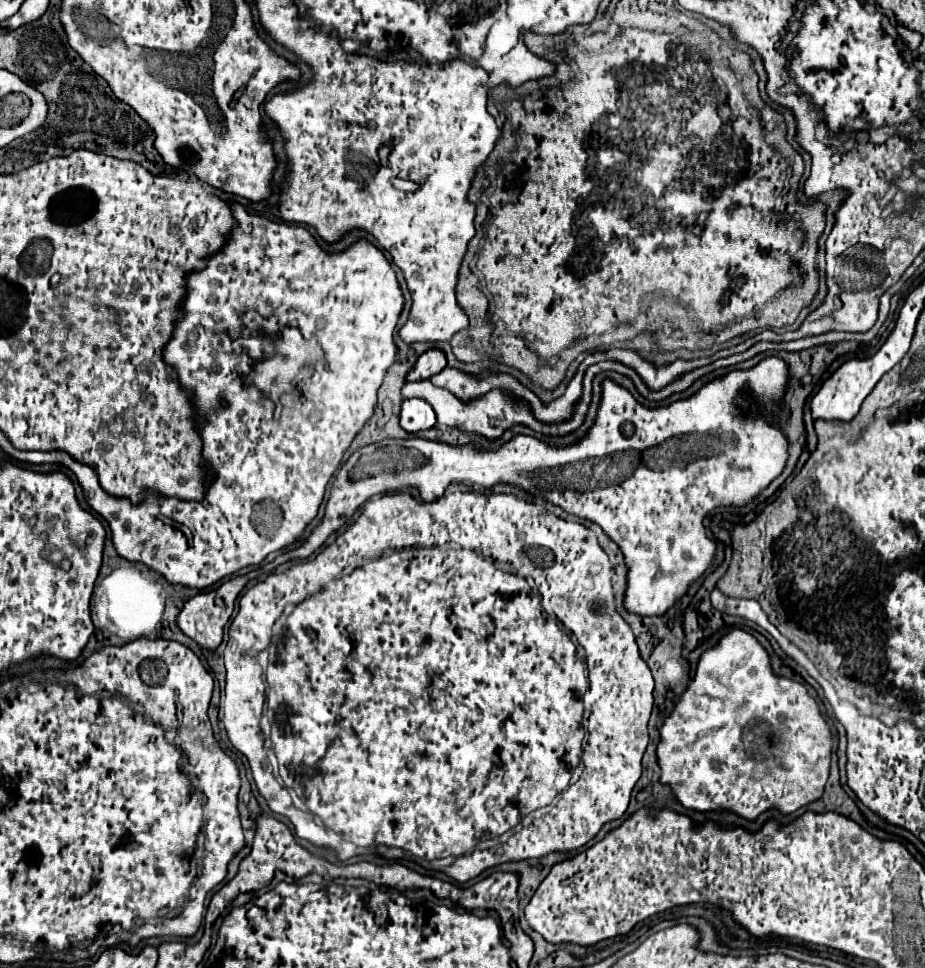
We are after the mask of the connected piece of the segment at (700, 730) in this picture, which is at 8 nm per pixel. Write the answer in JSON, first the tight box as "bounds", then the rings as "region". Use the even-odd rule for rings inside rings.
{"bounds":[657,627,833,821],"region":[[[731,627],[717,645],[705,649],[699,657],[695,675],[689,679],[685,691],[679,695],[679,701],[675,703],[671,715],[663,721],[663,725],[659,727],[659,741],[657,741],[657,763],[661,769],[659,775],[659,783],[667,785],[671,789],[671,793],[675,795],[675,799],[691,811],[699,811],[699,813],[709,813],[709,811],[731,811],[747,821],[755,821],[761,813],[769,811],[769,809],[777,809],[781,815],[791,815],[793,811],[821,799],[827,777],[829,777],[829,769],[831,769],[831,753],[833,753],[833,731],[829,727],[829,723],[825,721],[825,717],[821,715],[821,709],[817,705],[817,701],[807,693],[807,689],[799,683],[793,681],[789,677],[781,677],[775,675],[771,669],[771,661],[769,661],[769,653],[761,647],[761,643],[747,631],[739,629],[739,627]]]}

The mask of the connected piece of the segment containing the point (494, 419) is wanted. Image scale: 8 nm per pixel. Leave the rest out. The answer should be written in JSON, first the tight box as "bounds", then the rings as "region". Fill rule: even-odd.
{"bounds":[401,381,581,441],"region":[[[413,381],[413,383],[405,383],[401,387],[401,397],[403,399],[411,399],[411,397],[417,397],[417,399],[423,399],[427,401],[435,413],[437,413],[437,423],[441,425],[447,425],[447,427],[455,427],[459,431],[465,431],[465,433],[471,433],[471,435],[481,435],[485,437],[487,441],[497,441],[507,429],[511,429],[513,425],[525,425],[537,433],[543,433],[543,435],[551,435],[551,437],[563,437],[563,435],[569,435],[573,431],[577,431],[581,427],[581,401],[579,405],[575,407],[575,415],[571,421],[567,423],[561,423],[561,425],[545,425],[541,421],[537,421],[529,407],[523,403],[523,401],[517,401],[515,397],[509,397],[505,395],[501,389],[493,389],[489,391],[487,395],[479,397],[477,401],[473,401],[473,405],[461,405],[461,401],[457,401],[453,397],[453,393],[449,393],[447,389],[441,389],[441,387],[435,387],[431,381]]]}

